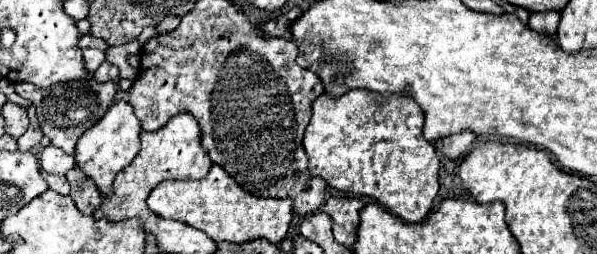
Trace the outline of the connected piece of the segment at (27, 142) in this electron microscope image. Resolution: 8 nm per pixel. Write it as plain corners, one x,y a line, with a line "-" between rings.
33,106
29,108
29,120
31,120
31,124
29,124
27,132
17,140
17,142
19,142
19,150
23,150
23,152
33,150
33,148
41,142
41,138
43,138
43,132
41,132
41,128
39,128
37,114
35,114
35,108
33,108

